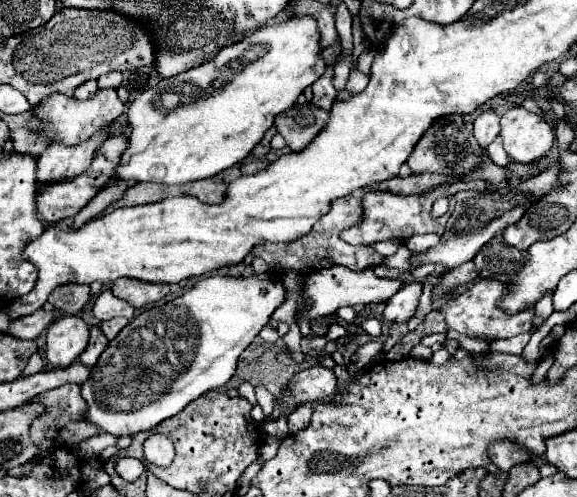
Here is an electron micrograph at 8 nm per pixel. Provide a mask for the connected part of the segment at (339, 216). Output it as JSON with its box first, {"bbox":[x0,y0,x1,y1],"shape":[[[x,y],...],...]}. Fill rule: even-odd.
{"bbox":[253,195,385,279],"shape":[[[347,195],[345,199],[335,199],[333,207],[329,209],[327,215],[323,215],[315,225],[313,231],[309,231],[307,237],[303,239],[295,239],[291,243],[259,243],[253,249],[255,257],[261,257],[267,265],[269,265],[269,273],[275,279],[283,279],[283,275],[287,271],[295,271],[299,275],[305,275],[313,269],[321,269],[323,267],[323,259],[329,259],[333,265],[343,265],[349,267],[351,271],[363,271],[367,267],[379,265],[385,257],[379,255],[377,251],[373,251],[373,247],[353,247],[349,243],[345,243],[339,233],[355,227],[357,223],[361,223],[363,219],[363,205],[361,199],[355,195]]]}

